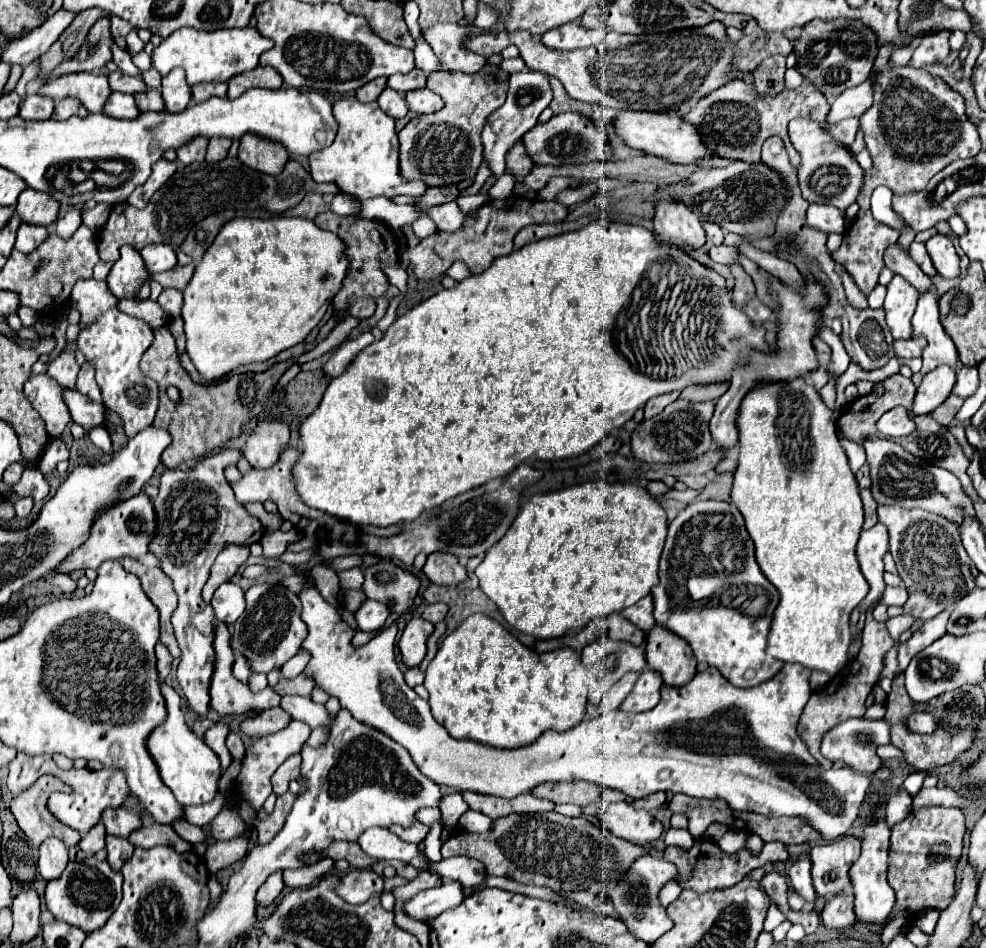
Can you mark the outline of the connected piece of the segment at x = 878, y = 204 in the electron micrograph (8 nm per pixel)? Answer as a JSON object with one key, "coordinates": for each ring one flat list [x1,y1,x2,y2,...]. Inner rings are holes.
{"coordinates":[[877,187,873,191,873,195,871,195,871,211,873,211,873,217,879,219,879,221,883,221,883,223,887,223,889,227,893,227,897,231,911,229,907,225,907,221,893,211,891,199,893,199,893,193,887,187]]}

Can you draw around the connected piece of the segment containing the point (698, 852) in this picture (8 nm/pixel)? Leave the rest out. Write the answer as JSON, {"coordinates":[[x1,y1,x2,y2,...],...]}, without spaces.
{"coordinates":[[697,837,693,841,691,849,681,849,681,847,667,847,663,851,663,859,673,863,677,867,677,875,675,881,683,887,683,889,693,889,697,893,705,893,705,891,717,891,717,889,727,889,733,887,735,883,739,883,749,871,763,867,765,863,775,863,775,861,787,861,789,853,787,853,787,845,781,841,771,841,771,843,763,843,761,853,751,853,747,849,743,849,737,855,727,855,725,851,719,849,719,845,715,845,713,841,707,841,703,837]]}

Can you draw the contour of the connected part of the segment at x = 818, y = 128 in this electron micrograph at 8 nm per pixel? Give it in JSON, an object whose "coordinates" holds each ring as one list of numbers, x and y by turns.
{"coordinates":[[793,119,789,123,789,137,793,147,801,155,801,169,797,169,797,177,799,177,799,189,803,197,809,203,825,203,841,211,853,205,865,183,865,171,859,167,853,153,843,145,837,145,837,141,829,137,825,125,817,121]]}

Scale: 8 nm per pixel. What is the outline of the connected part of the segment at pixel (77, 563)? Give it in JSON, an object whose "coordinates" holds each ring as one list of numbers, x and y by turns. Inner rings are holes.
{"coordinates":[[139,493,131,497,129,501,101,513,101,517,97,517,97,521,93,523,93,533,85,541,85,545,81,545,81,549,75,549,61,563,61,567,57,567,57,571,71,573,75,569,97,569,103,561,119,561,123,557,137,559,149,553,149,545,153,543,155,535,157,535,157,513,155,513,153,501,145,493],[143,541,145,541,145,547,141,547]]}

